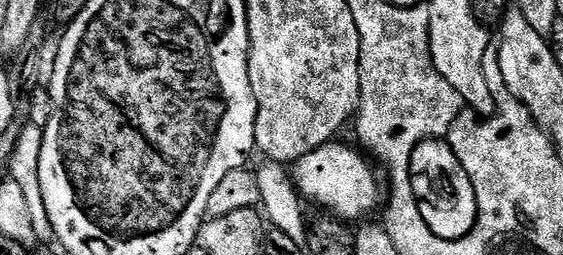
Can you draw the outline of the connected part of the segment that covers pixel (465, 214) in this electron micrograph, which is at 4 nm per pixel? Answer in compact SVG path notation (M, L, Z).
M443 138L418 144L412 150L410 173L412 192L420 202L421 221L443 239L461 239L470 234L474 222L472 186L451 145Z

